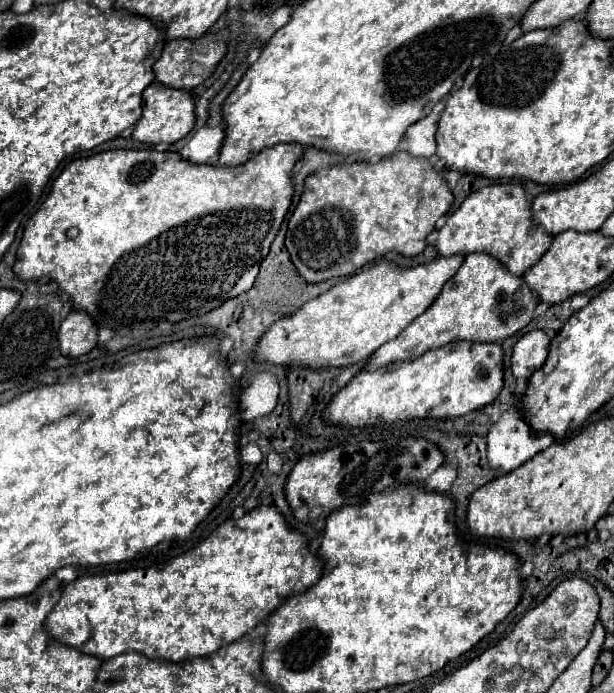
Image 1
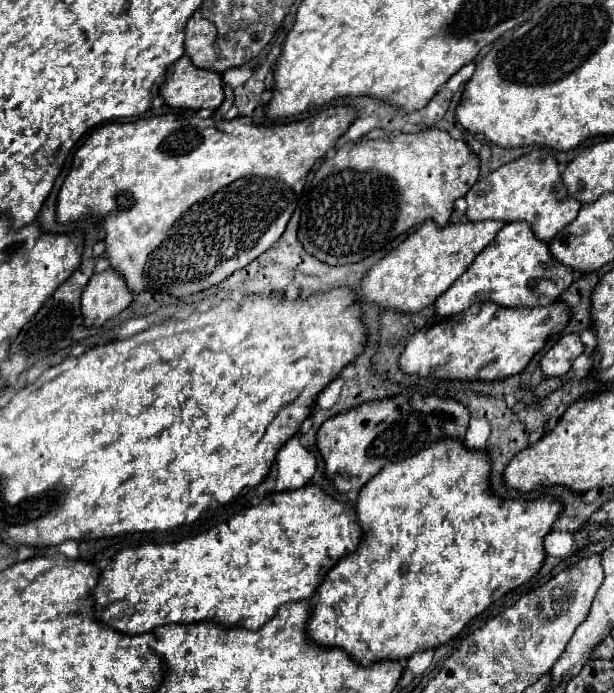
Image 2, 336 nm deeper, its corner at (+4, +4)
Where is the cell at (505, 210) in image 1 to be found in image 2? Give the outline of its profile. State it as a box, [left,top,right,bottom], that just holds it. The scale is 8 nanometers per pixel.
[465,148,581,242]

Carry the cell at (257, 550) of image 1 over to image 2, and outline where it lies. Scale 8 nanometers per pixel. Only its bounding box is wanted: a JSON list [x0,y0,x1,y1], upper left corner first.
[91,486,361,634]

